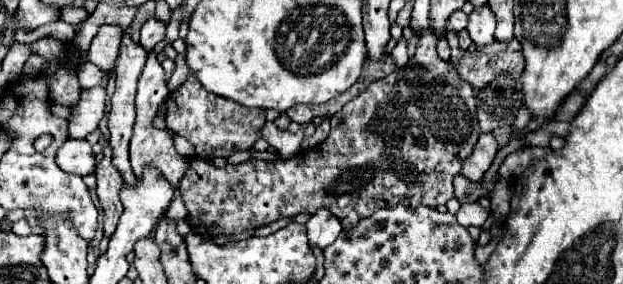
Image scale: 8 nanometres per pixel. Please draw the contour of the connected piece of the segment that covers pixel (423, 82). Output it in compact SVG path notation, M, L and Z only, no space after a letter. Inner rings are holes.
M422 31L416 55L402 69L374 81L356 99L346 103L330 119L332 131L328 139L314 149L302 149L296 157L286 161L250 159L242 165L228 163L222 169L198 157L190 159L190 171L182 177L178 189L186 203L192 231L206 239L246 233L282 217L294 217L304 211L314 213L320 207L338 215L344 229L352 229L360 219L370 217L382 207L438 207L452 199L452 179L460 175L464 159L472 153L480 135L480 125L470 83L466 83L450 63L438 57L436 43L438 39L430 31ZM326 171L330 171L330 199L326 199Z

